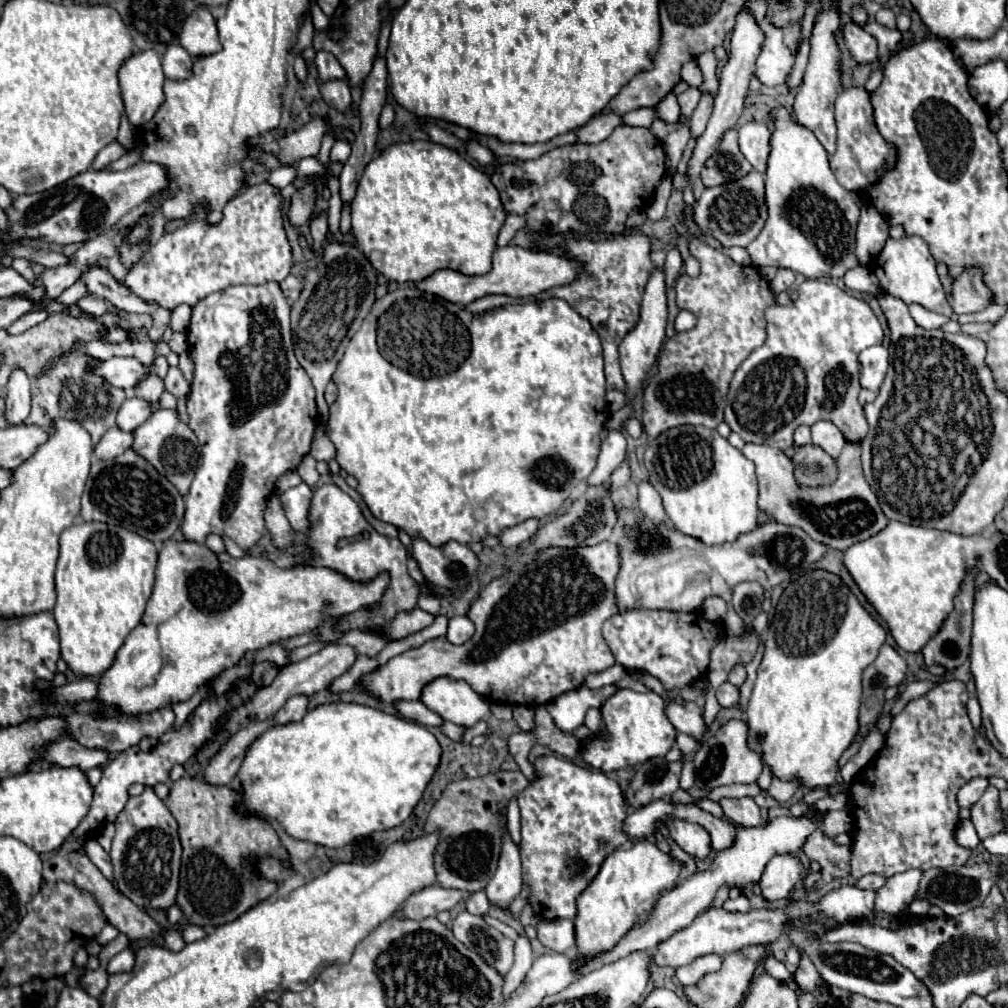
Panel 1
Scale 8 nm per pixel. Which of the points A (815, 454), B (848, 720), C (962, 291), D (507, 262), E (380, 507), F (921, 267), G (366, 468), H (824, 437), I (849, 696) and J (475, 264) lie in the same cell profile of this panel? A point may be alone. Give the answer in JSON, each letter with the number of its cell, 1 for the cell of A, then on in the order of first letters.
{"A":1,"B":2,"C":3,"D":4,"E":5,"F":6,"G":5,"H":7,"I":2,"J":8}

